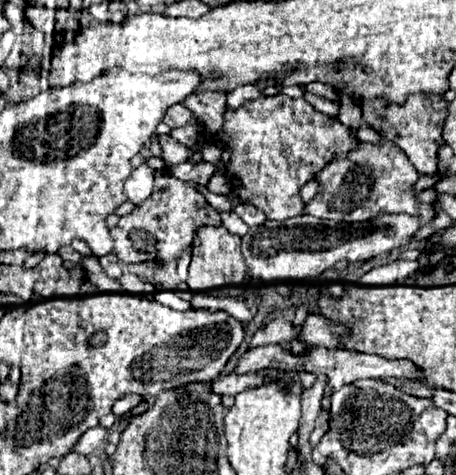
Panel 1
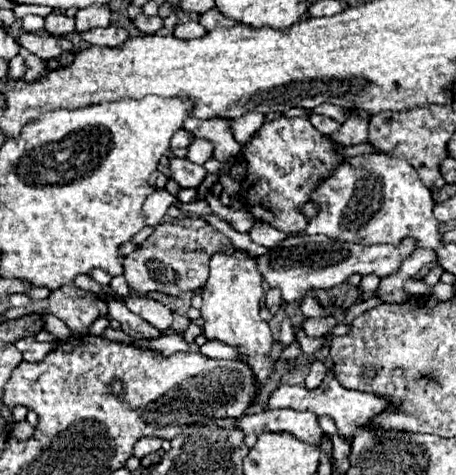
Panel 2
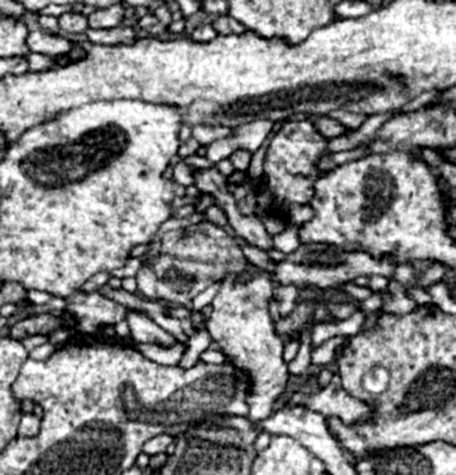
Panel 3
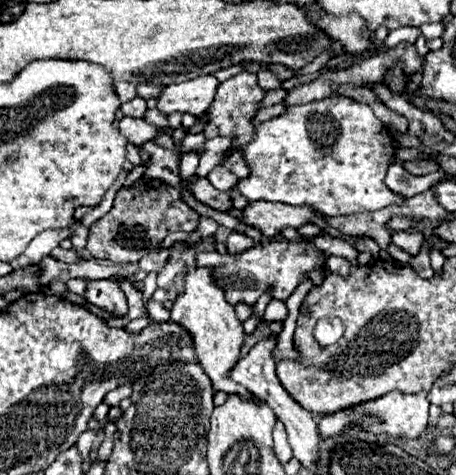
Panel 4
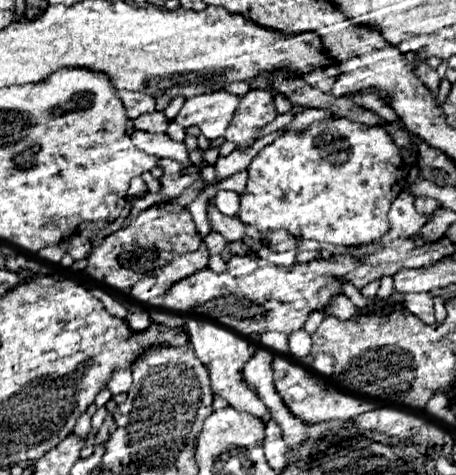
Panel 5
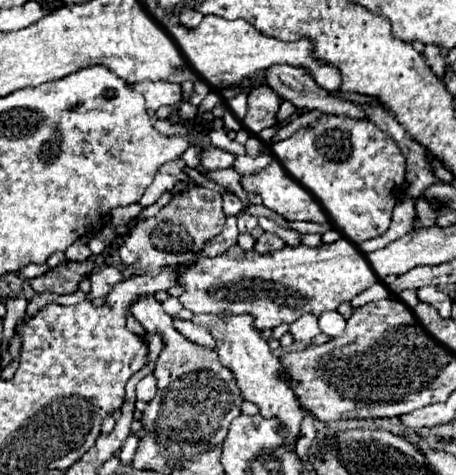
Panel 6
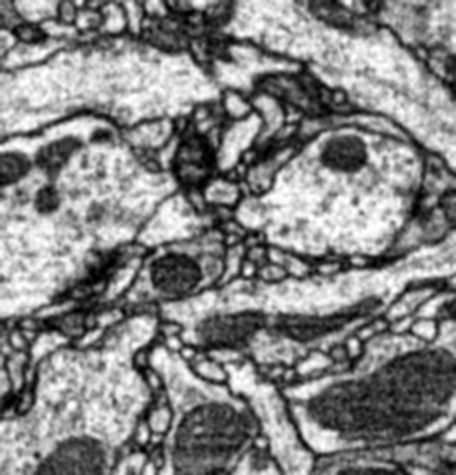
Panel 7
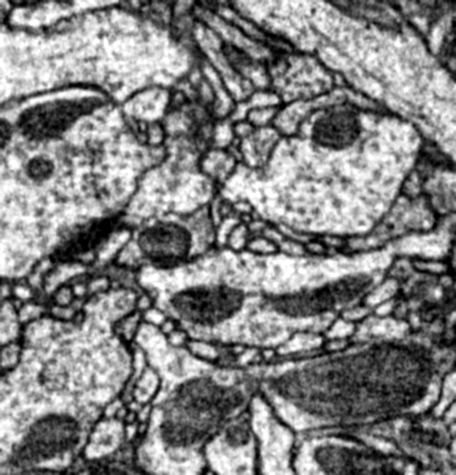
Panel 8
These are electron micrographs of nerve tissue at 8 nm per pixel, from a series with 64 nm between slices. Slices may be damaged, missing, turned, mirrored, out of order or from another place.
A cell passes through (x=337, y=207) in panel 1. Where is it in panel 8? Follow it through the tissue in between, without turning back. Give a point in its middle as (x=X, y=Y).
(x=344, y=171)

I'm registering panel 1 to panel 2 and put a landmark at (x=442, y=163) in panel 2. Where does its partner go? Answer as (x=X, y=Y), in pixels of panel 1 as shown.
(x=432, y=146)

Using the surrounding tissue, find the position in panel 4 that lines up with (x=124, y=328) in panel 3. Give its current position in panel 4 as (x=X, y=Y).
(x=77, y=286)

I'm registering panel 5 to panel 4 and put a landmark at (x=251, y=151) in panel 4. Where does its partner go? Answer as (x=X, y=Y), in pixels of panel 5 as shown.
(x=263, y=172)

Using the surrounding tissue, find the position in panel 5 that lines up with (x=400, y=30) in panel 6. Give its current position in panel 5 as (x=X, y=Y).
(x=393, y=34)

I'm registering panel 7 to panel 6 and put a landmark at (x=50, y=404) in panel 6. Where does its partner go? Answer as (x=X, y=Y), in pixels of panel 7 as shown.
(x=65, y=442)

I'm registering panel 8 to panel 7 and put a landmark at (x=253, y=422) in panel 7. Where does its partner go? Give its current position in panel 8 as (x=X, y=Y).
(x=236, y=396)

